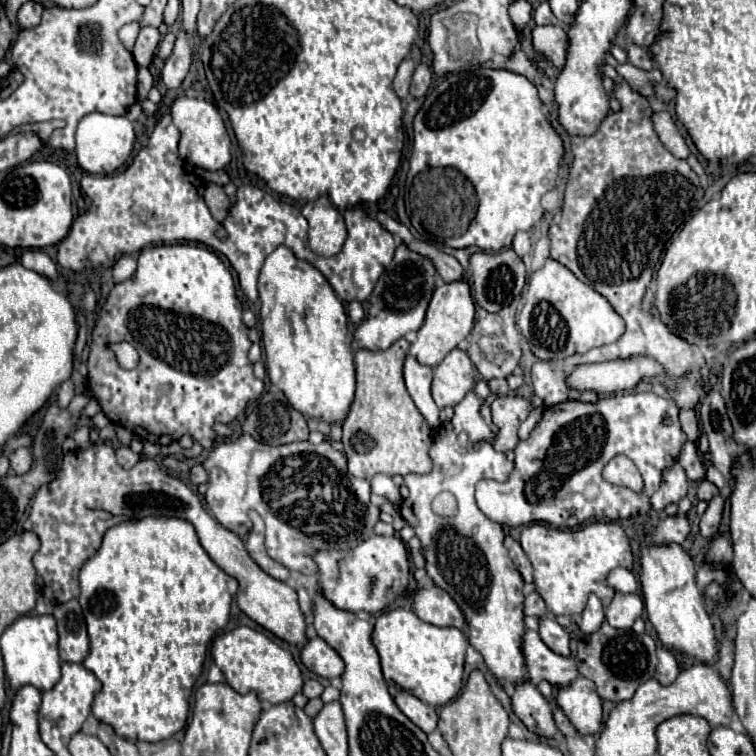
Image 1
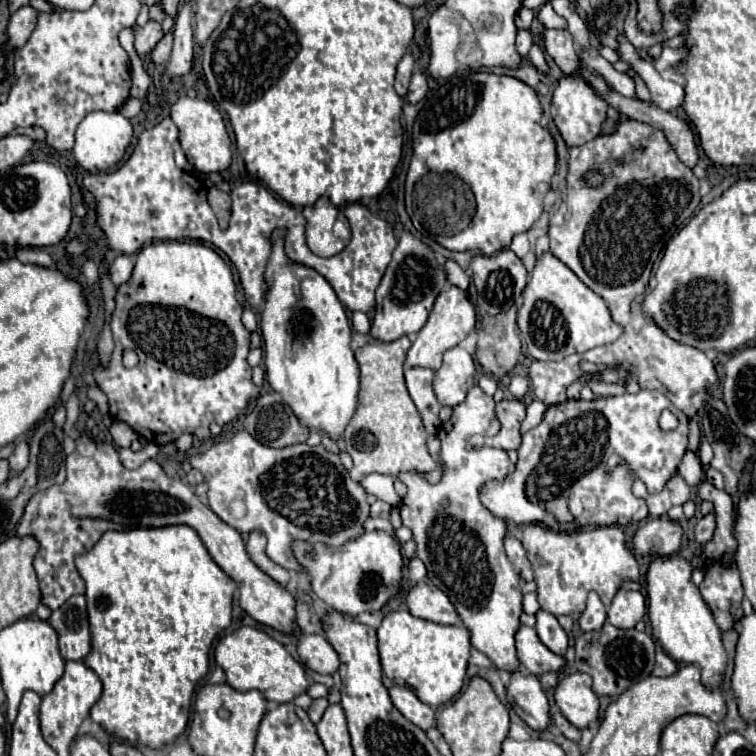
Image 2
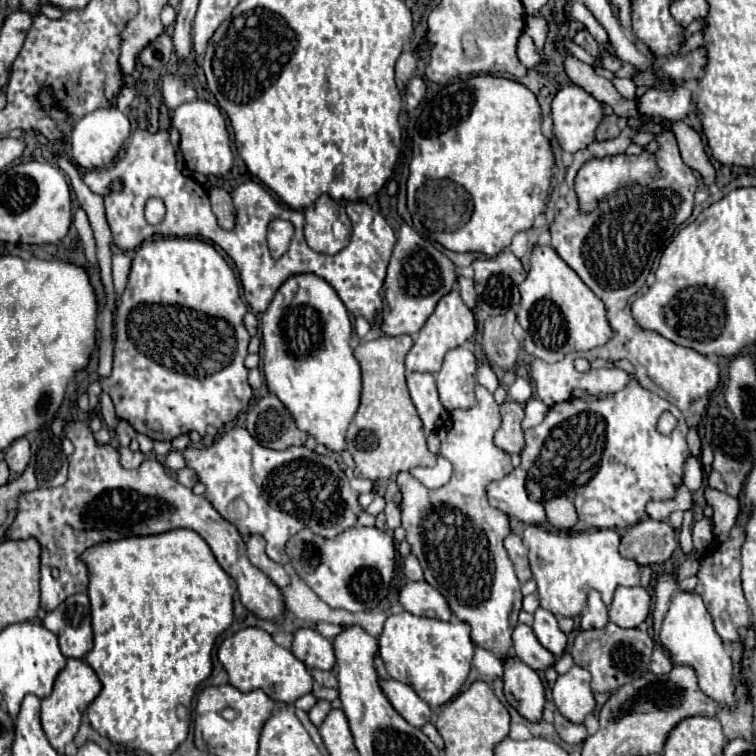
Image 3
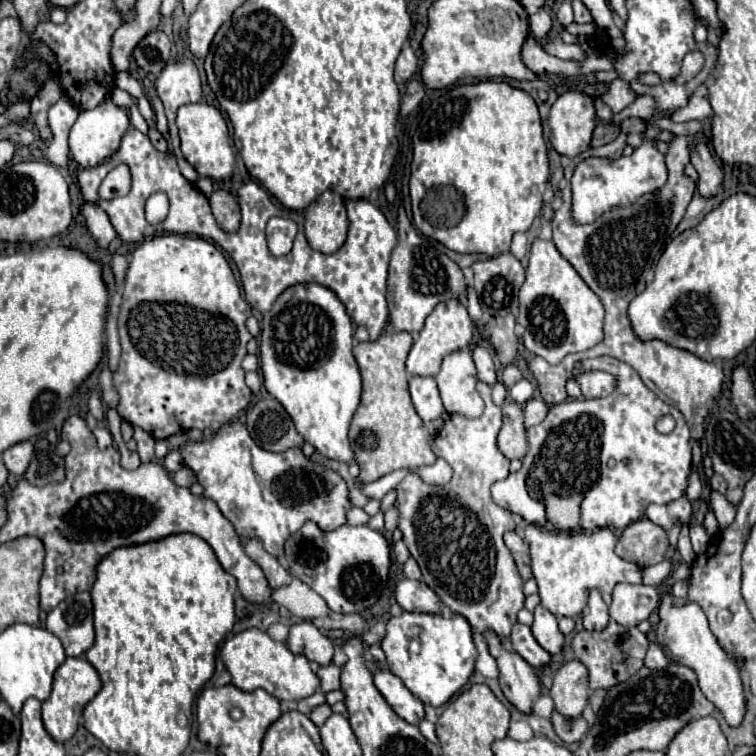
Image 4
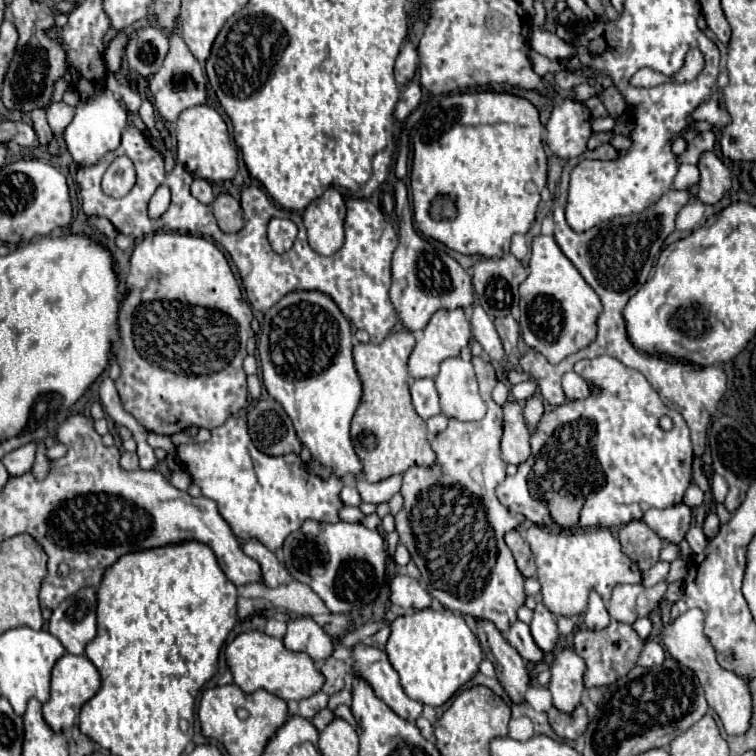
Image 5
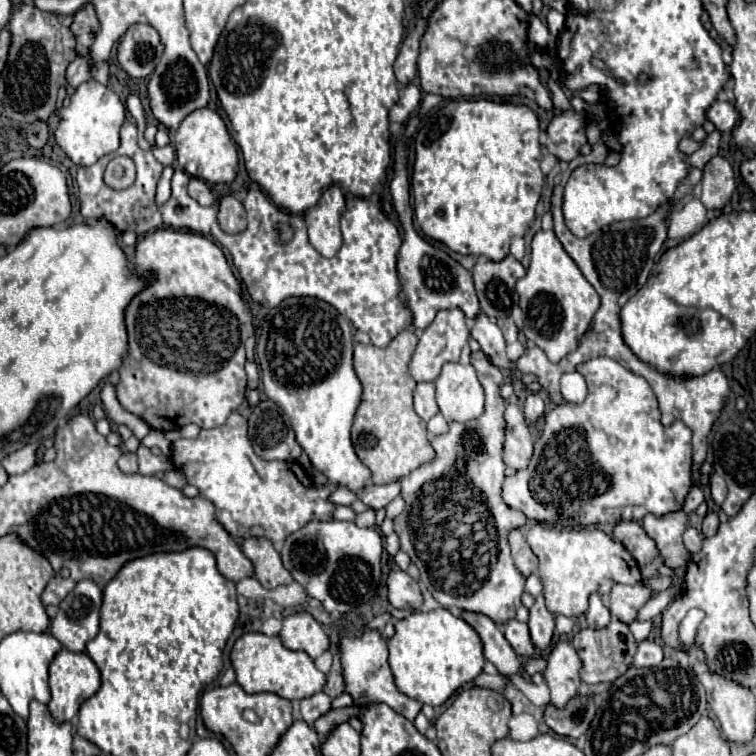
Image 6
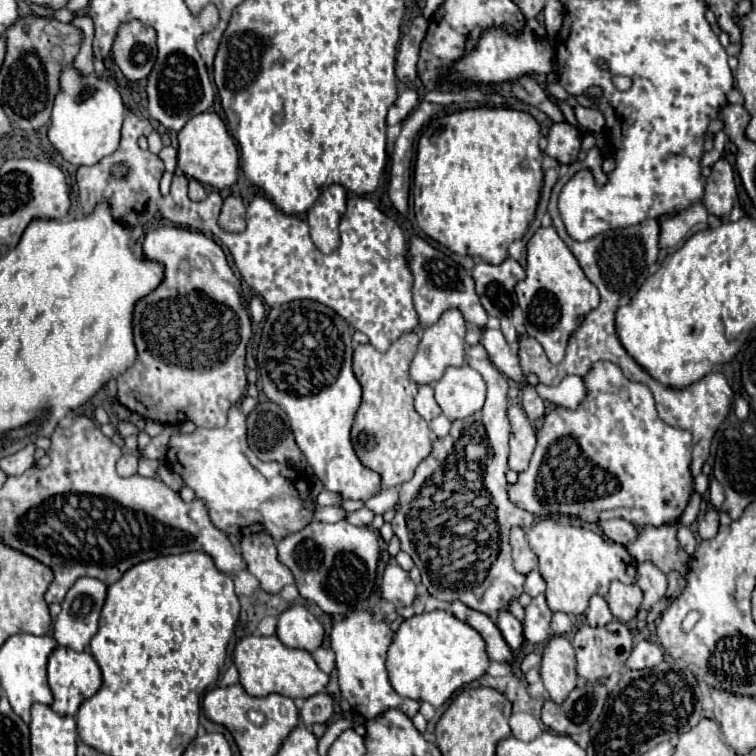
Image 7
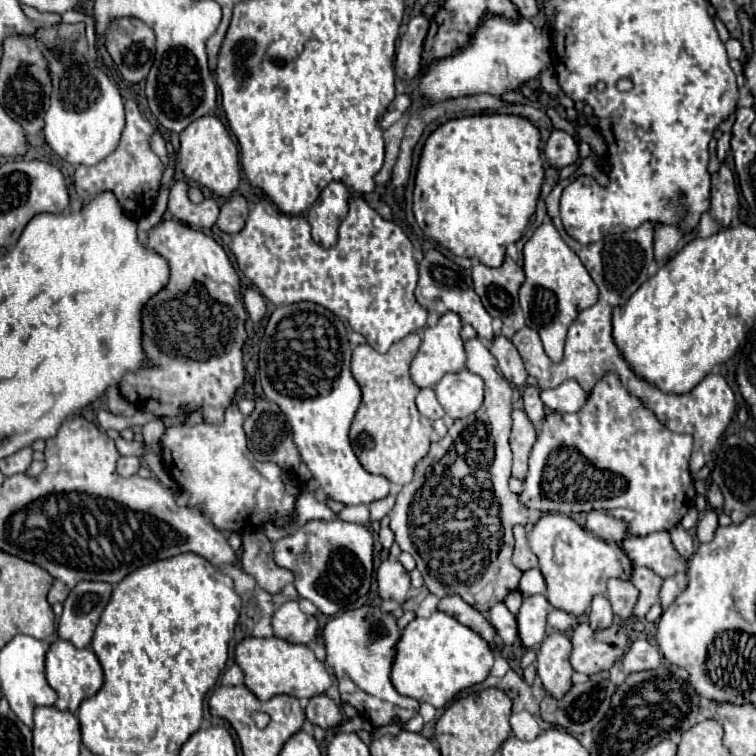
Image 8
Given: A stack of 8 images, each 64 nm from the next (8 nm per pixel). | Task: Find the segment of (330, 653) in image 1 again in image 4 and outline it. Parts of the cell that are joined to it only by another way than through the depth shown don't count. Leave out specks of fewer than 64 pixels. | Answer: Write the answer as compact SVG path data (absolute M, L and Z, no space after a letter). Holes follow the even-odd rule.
M300 622L290 628L290 636L286 640L286 646L294 654L306 654L310 662L316 662L320 666L326 666L332 662L332 642L326 634L322 634L312 622Z

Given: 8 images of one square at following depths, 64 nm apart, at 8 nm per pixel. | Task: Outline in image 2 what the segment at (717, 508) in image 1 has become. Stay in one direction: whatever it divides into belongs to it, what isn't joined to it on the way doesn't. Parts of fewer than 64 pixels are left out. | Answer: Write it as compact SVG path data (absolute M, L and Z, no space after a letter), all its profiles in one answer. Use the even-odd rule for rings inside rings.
M712 512L712 514L704 516L704 518L696 524L696 528L694 528L694 540L696 540L698 544L706 544L706 542L712 540L714 530L716 530L716 516L714 516L714 512Z

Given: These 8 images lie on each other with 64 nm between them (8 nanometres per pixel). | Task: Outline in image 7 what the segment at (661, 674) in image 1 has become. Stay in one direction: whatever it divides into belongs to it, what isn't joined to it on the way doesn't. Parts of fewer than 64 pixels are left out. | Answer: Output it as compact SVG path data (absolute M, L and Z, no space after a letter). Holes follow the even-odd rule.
M640 640L640 642L634 646L630 658L626 660L626 668L628 668L628 670L654 668L654 666L658 666L662 660L664 660L664 652L662 652L662 648L660 648L658 644L652 644L652 642L648 642L648 640Z

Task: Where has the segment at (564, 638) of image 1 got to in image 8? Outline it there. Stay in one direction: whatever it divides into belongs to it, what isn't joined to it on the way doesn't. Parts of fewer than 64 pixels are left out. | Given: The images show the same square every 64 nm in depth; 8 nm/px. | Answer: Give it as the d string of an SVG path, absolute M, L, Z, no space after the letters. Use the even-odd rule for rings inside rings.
M544 594L524 598L524 602L516 614L518 638L524 648L538 646L542 642L542 638L546 636L548 608L550 608L550 604Z

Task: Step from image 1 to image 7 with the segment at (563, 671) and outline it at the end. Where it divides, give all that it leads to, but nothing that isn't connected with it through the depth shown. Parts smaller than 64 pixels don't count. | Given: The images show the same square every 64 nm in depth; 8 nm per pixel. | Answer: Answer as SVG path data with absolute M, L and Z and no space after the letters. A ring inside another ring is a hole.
M500 610L498 612L496 626L498 626L498 630L502 632L506 644L512 650L518 650L524 644L524 638L522 638L522 622L518 618L514 618L508 610Z

